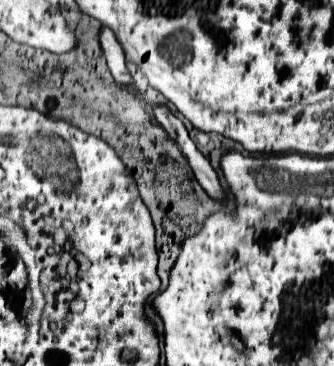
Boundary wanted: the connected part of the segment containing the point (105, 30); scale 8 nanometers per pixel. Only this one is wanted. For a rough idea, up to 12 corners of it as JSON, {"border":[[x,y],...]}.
{"border":[[102,26],[100,44],[114,80],[132,84],[114,32]]}

